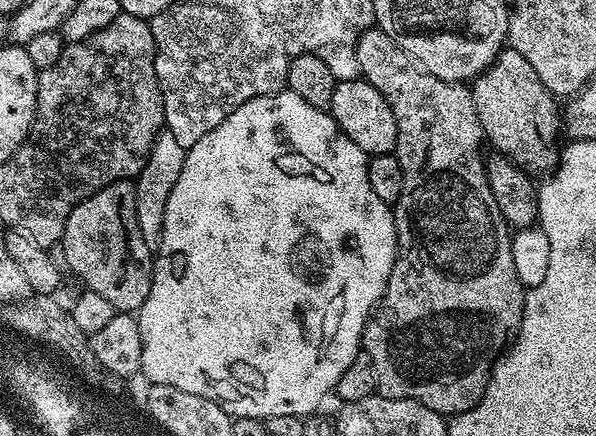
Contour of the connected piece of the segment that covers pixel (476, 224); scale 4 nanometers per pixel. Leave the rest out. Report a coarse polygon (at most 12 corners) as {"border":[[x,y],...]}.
{"border":[[383,30],[398,255],[361,349],[377,393],[482,399],[522,323],[470,86]]}

